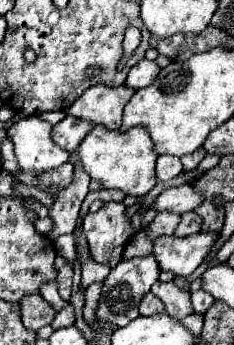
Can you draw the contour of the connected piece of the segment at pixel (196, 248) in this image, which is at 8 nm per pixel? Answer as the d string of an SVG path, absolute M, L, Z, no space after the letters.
M200 232L188 238L158 236L154 238L154 256L162 270L190 276L204 262L218 238L218 232Z

